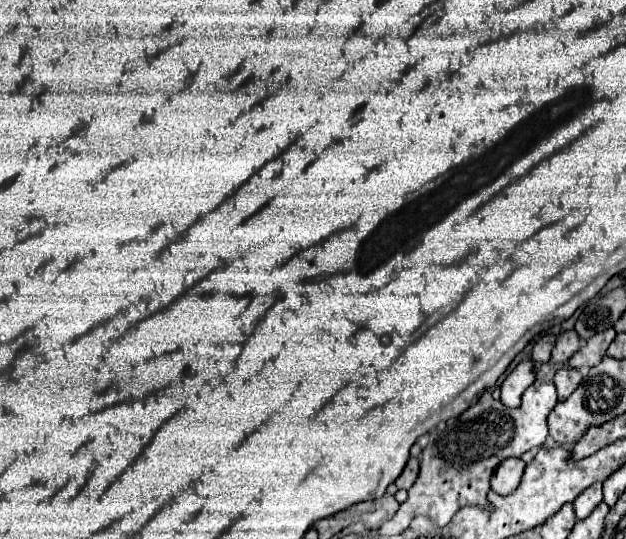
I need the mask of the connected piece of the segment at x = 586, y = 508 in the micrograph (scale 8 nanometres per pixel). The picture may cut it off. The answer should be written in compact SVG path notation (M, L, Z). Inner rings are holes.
M591 484L591 488L583 490L583 492L575 498L575 502L573 502L573 508L575 508L577 518L579 518L579 520L581 520L581 518L587 518L601 500L603 500L601 484Z

